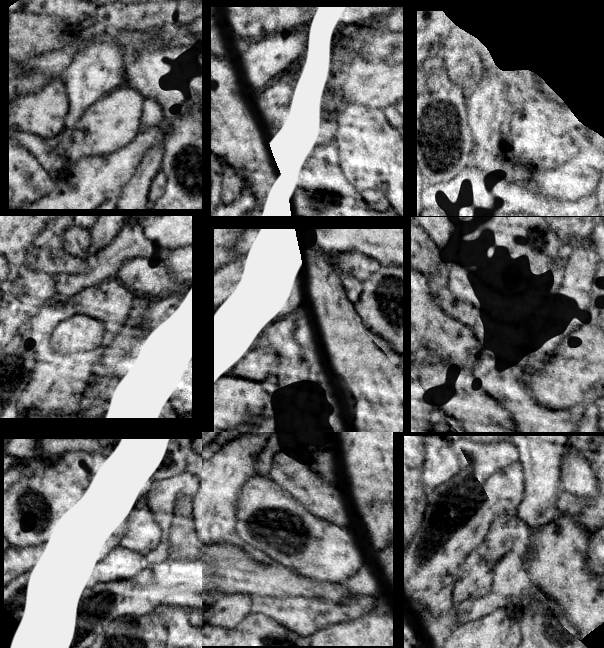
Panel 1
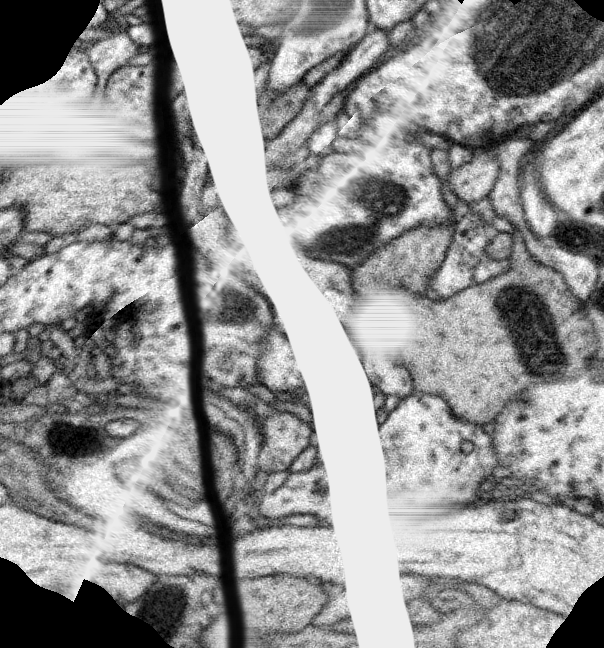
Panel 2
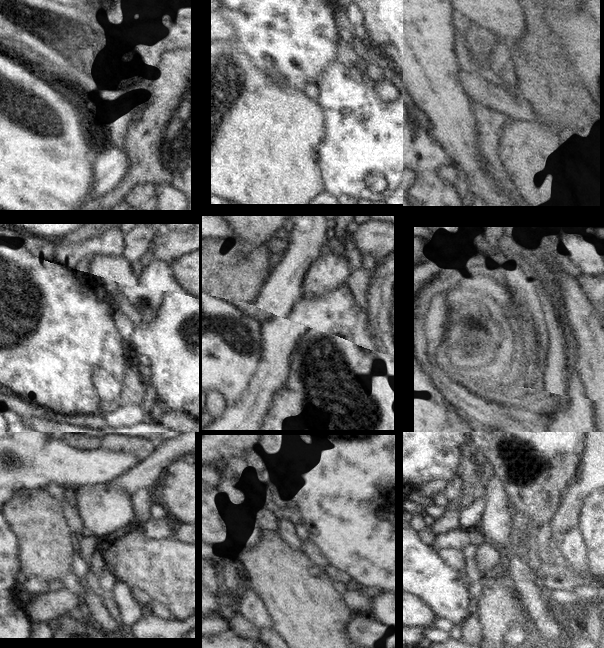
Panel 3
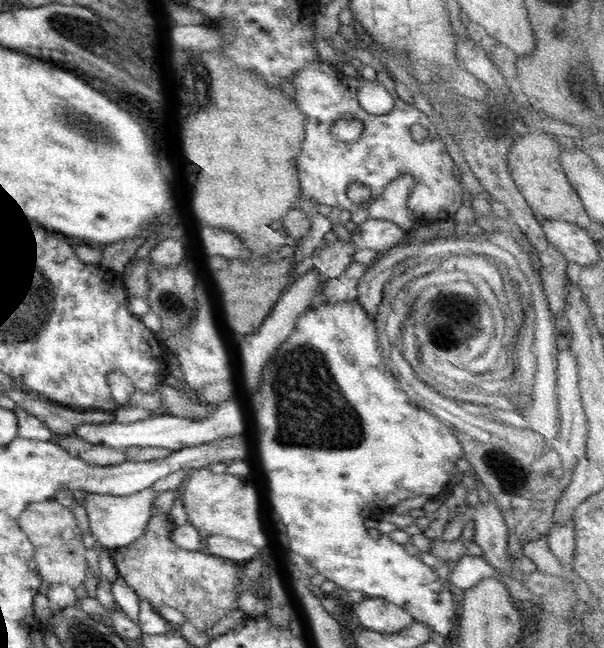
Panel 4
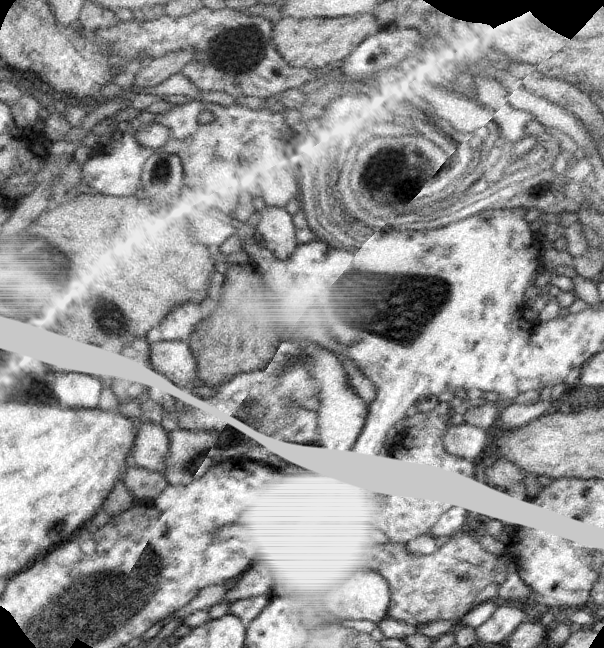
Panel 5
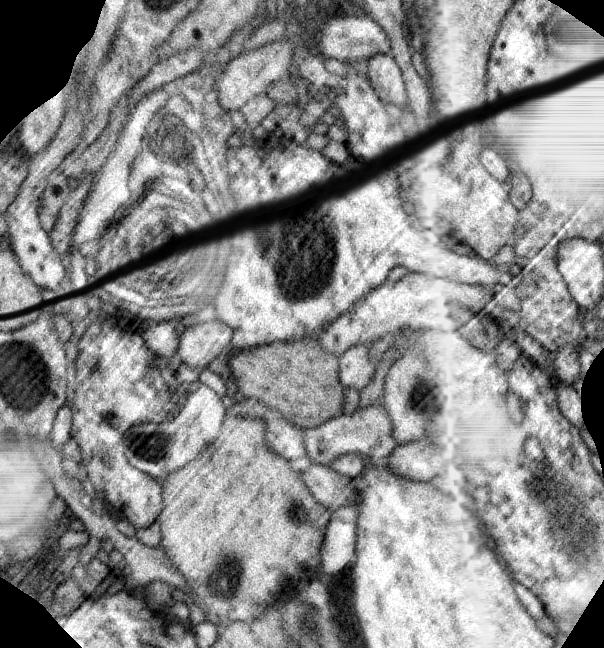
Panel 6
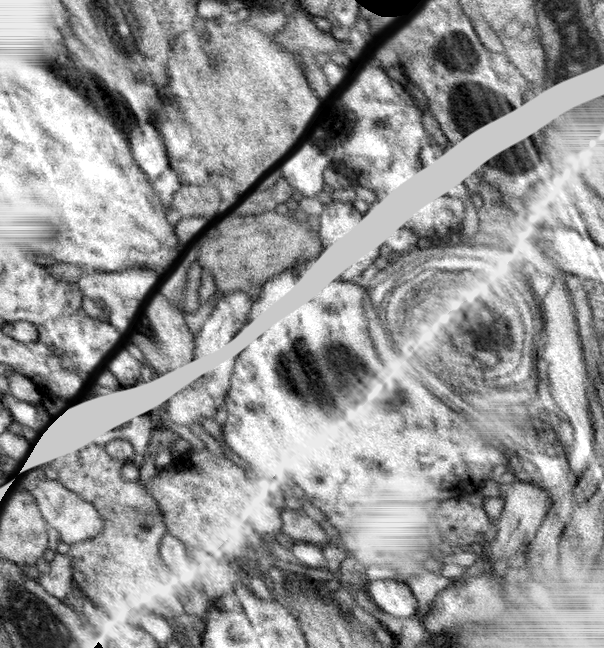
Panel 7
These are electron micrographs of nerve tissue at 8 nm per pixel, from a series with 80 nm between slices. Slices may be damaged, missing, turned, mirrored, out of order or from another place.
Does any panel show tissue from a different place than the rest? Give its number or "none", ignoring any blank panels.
1

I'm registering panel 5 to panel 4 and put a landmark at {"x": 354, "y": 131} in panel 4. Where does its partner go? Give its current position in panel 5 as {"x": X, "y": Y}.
{"x": 170, "y": 167}

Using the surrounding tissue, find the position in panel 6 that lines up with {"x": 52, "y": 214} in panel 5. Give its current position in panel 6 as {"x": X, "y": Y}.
{"x": 186, "y": 559}

